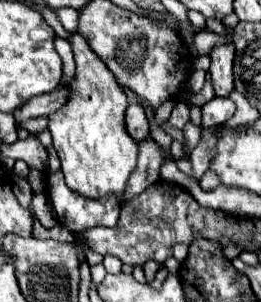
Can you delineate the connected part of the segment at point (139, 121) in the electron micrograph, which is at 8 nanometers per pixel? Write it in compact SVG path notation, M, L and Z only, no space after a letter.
M131 103L127 107L127 113L125 113L125 125L127 125L127 131L133 139L137 141L143 141L149 137L149 121L145 117L145 111L139 103Z

